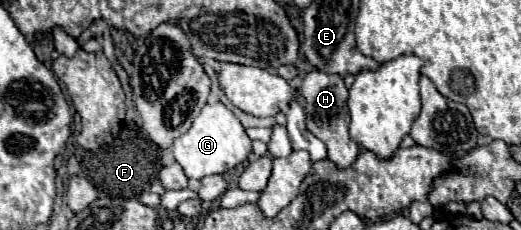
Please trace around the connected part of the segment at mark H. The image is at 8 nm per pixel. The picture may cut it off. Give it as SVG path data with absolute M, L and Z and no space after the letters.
M308 72L306 78L302 80L302 86L298 88L298 94L304 98L304 110L306 110L306 124L314 136L318 136L326 148L328 148L328 160L332 160L338 168L348 168L356 156L358 156L358 146L348 134L348 108L346 108L346 96L348 88L344 86L342 76L338 74L328 74L328 72Z

